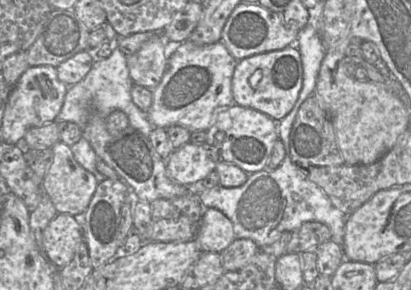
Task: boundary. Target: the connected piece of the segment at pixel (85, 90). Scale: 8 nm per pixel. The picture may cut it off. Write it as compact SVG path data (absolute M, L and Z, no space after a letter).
M115 47L109 57L94 62L88 74L80 82L68 88L57 121L73 122L83 131L90 114L96 113L107 119L112 112L120 110L127 115L129 126L149 138L154 126L148 119L147 113L134 104L131 97L133 85L134 82L127 66L127 56L118 47Z

